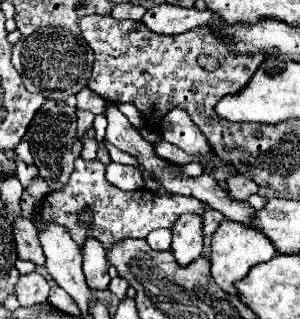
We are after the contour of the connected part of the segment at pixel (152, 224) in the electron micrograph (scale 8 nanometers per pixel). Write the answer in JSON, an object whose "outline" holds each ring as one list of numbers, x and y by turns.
{"outline":[[76,159,76,167,70,175,70,181,66,187,58,193,48,193,40,205,40,211,36,215,36,225,44,221,56,221,64,227,68,227,72,239,82,245,86,239,88,229,84,229,78,223,78,213,80,209,90,207,94,215,94,223,90,225,90,233,106,247,110,249,116,241,122,241,126,237,146,237,150,231,158,227,170,229,180,215,184,213,196,213,204,215,204,203,196,201,194,197,184,197,184,195,172,195,172,197,162,197,154,191,146,189,136,189,136,191,122,191,110,185,104,177,104,165,100,161,84,161]]}

